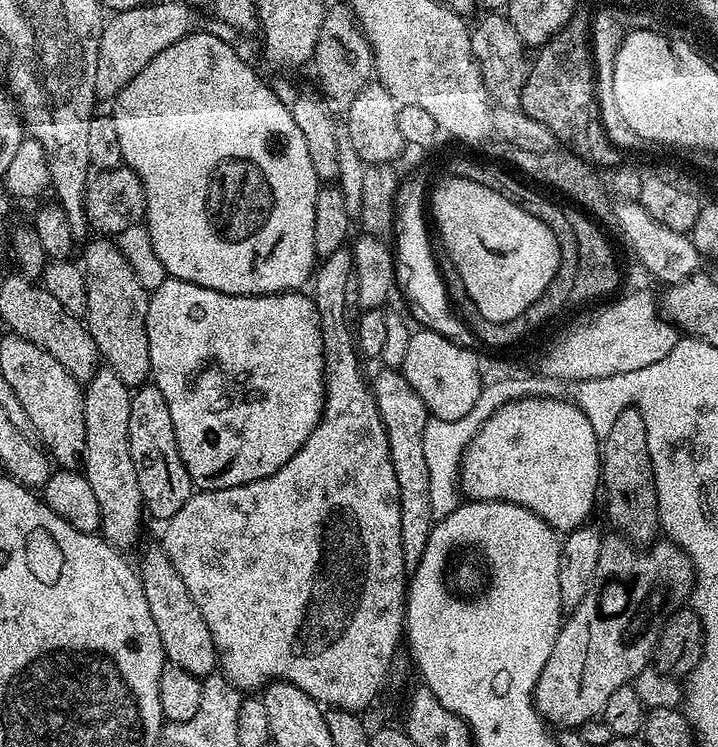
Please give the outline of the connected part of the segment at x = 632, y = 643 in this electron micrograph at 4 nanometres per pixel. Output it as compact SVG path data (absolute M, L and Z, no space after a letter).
M619 534L611 535L605 535L603 537L604 545L598 554L598 566L594 570L594 578L590 582L590 590L586 590L586 598L582 598L582 602L578 602L576 609L561 623L560 633L556 639L554 650L550 650L550 658L546 658L546 666L538 678L536 689L532 695L532 699L536 701L536 709L540 712L541 717L549 725L557 724L557 729L560 730L576 730L588 720L597 719L603 713L604 706L607 699L610 698L610 694L614 694L614 690L618 690L623 684L632 684L637 674L653 663L656 643L660 641L660 631L664 629L664 623L667 622L668 617L676 613L678 608L685 607L686 601L692 594L692 585L696 582L696 574L692 570L692 563L686 553L677 544L671 542L663 542L664 544L660 544L661 542L652 542L647 547L644 547L629 542Z

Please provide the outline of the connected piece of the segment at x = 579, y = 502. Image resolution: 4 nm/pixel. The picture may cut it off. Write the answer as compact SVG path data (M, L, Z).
M523 396L520 400L511 400L509 404L502 406L494 414L490 414L490 418L486 418L486 422L477 430L474 438L468 444L468 449L464 451L458 481L461 493L468 500L501 500L502 502L522 506L526 510L538 514L538 518L545 520L558 534L567 534L576 528L583 527L587 521L584 519L591 514L596 500L598 504L598 493L602 488L602 440L601 437L594 434L594 426L590 426L583 410L574 404L571 399L562 399L555 396Z

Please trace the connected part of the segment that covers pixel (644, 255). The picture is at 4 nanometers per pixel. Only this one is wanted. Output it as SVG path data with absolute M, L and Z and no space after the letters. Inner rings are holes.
M625 200L617 203L616 208L616 224L620 227L620 232L624 235L624 240L628 243L628 248L634 255L640 259L640 264L653 276L656 280L661 280L661 285L677 284L683 280L697 275L701 271L700 263L702 257L700 251L692 244L691 235L679 232L678 230L670 230L670 226L662 226L654 218L650 218L650 214L646 214L646 210L635 200Z

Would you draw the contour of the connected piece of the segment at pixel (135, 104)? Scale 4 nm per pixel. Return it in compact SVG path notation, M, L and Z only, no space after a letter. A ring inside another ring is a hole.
M193 30L178 42L166 46L135 76L126 87L120 89L110 116L118 130L123 163L136 171L144 187L146 210L143 223L154 242L154 254L173 280L185 280L203 288L209 288L231 296L269 296L275 292L295 292L303 289L313 279L318 257L314 250L314 198L322 186L320 177L314 174L310 153L302 139L302 130L294 123L291 107L280 101L280 96L235 52L233 45L215 37L209 30Z

